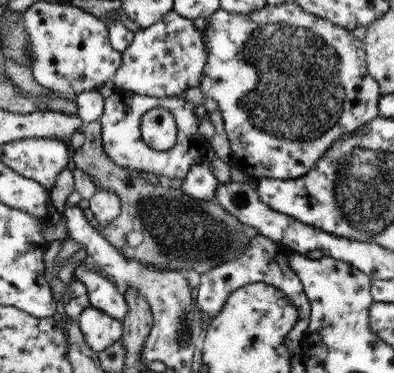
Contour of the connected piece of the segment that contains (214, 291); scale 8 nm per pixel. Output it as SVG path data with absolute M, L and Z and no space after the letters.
M262 234L251 238L248 249L244 253L240 253L238 259L222 262L201 275L195 294L196 301L198 301L200 309L202 309L202 314L206 314L206 319L212 321L218 315L220 309L222 309L222 305L226 303L228 296L236 289L250 283L270 284L284 292L292 300L292 303L296 305L296 309L298 309L298 322L294 322L294 328L286 334L286 342L284 343L288 345L288 351L292 352L292 354L302 354L305 349L303 340L310 322L311 306L300 278L288 266L288 255L290 253L292 253L292 250L289 246L278 244L278 242L274 242L274 240L270 240L270 238L262 236Z

